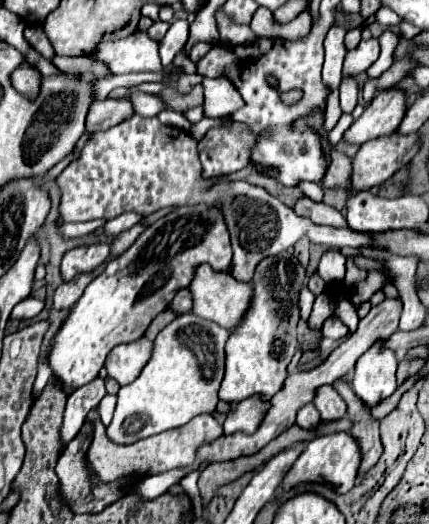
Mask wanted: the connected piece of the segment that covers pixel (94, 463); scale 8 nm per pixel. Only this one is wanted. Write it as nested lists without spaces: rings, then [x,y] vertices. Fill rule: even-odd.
[[[98,409],[90,411],[88,419],[94,419],[94,437],[92,437],[92,445],[88,451],[88,463],[90,463],[90,469],[104,483],[110,483],[110,481],[120,479],[120,477],[142,479],[146,475],[170,471],[174,467],[186,467],[188,463],[194,461],[198,445],[212,441],[212,439],[218,439],[222,435],[222,427],[218,425],[218,421],[212,415],[200,415],[200,417],[194,417],[190,423],[186,423],[186,427],[176,427],[174,431],[146,437],[146,439],[138,441],[136,445],[116,445],[108,439],[104,425],[100,421]]]

